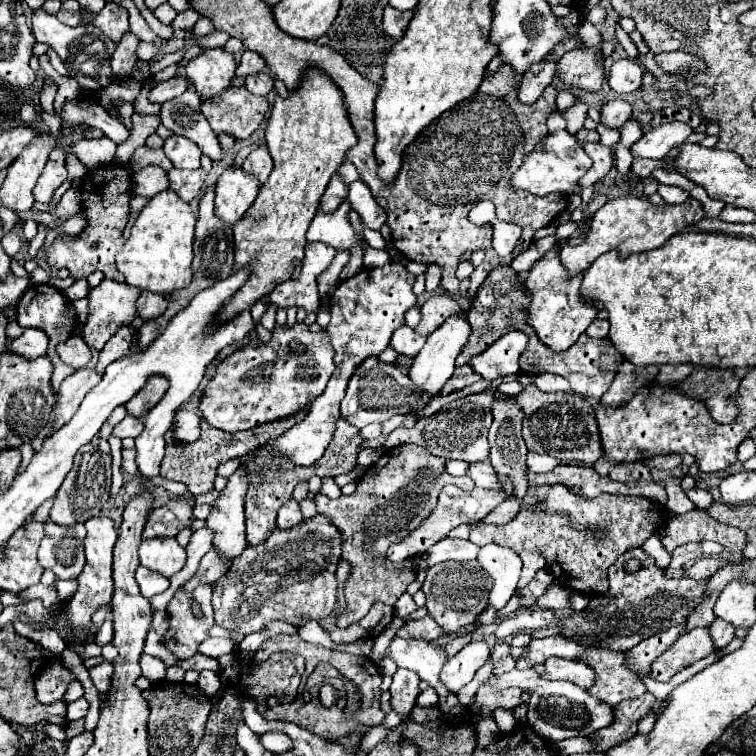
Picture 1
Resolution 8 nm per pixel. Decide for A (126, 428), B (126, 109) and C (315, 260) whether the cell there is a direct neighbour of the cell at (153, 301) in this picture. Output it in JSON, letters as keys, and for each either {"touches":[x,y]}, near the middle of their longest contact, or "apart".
{"A":"apart","B":"apart","C":"apart"}

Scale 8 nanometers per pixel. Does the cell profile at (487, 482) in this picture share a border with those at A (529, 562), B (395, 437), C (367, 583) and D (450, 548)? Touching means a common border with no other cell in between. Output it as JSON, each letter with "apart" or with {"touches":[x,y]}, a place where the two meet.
{"A":"apart","B":{"touches":[478,460]},"C":{"touches":[471,480]},"D":"apart"}

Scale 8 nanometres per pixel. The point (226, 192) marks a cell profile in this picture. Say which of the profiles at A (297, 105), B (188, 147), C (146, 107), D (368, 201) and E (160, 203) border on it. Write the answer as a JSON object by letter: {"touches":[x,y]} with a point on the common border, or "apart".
{"A":{"touches":[249,207]},"B":"apart","C":"apart","D":"apart","E":"apart"}

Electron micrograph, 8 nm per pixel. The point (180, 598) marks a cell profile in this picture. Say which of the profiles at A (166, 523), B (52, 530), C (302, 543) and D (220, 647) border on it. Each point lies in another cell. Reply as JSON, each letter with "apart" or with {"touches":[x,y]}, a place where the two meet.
{"A":"apart","B":"apart","C":{"touches":[211,604]},"D":{"touches":[201,643]}}

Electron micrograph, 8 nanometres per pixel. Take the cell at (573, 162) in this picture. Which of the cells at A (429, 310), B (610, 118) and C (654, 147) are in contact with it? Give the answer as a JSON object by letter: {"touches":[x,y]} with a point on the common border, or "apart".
{"A":"apart","B":"apart","C":"apart"}

